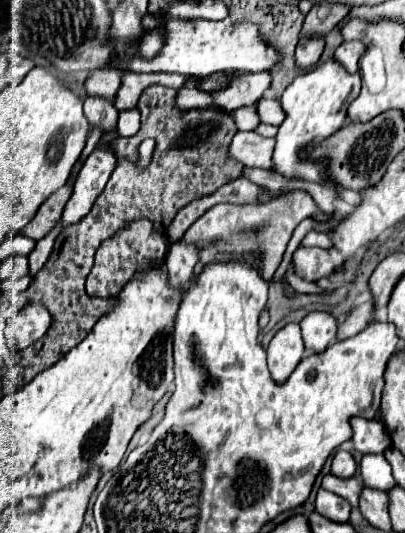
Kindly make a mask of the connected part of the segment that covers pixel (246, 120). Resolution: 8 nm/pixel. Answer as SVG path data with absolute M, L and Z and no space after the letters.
M248 106L248 108L240 108L236 110L234 114L234 120L236 120L236 126L240 130L246 130L246 132L254 132L260 124L260 116L256 112L256 106Z

